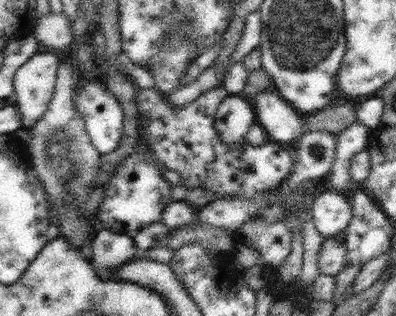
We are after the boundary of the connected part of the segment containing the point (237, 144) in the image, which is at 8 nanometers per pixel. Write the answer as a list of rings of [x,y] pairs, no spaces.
[[[227,94],[213,116],[213,128],[217,130],[217,136],[227,150],[241,150],[243,144],[249,144],[245,140],[245,134],[249,132],[253,122],[257,122],[253,106],[249,104],[249,100],[243,100],[235,94]]]

